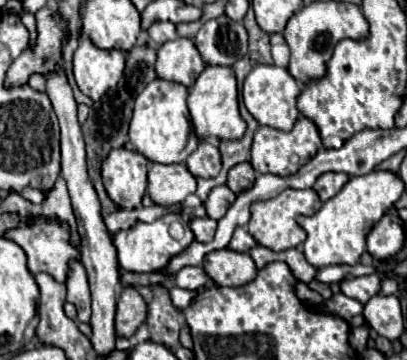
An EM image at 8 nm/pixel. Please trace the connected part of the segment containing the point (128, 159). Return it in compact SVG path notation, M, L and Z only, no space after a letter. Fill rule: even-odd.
M129 148L111 150L111 154L103 160L103 186L117 206L141 206L141 198L147 190L147 164L149 160L143 158L143 154Z

